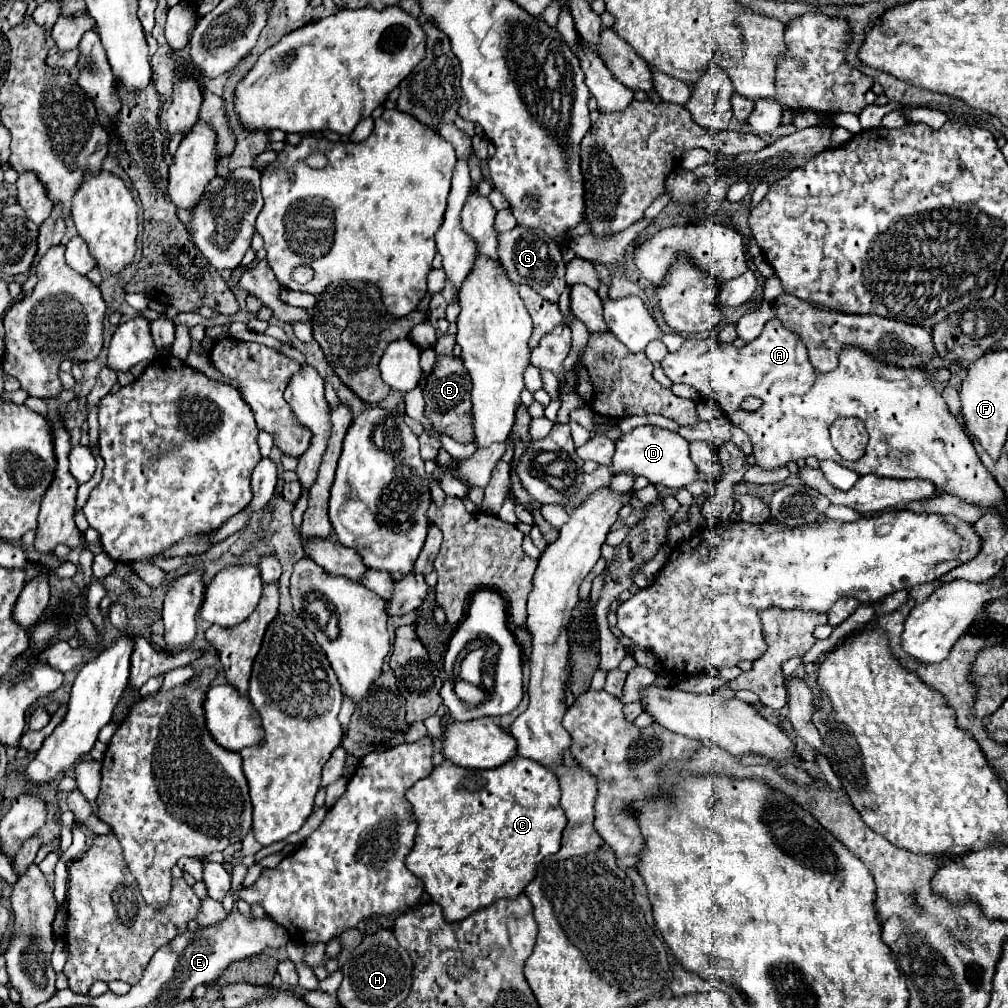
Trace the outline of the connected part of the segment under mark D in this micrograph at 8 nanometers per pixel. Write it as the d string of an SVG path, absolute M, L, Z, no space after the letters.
M638 426L628 434L622 434L616 442L616 452L612 460L614 472L632 470L636 476L648 478L652 484L662 484L666 488L686 488L700 478L696 464L690 460L688 442L676 432L658 428L658 426Z

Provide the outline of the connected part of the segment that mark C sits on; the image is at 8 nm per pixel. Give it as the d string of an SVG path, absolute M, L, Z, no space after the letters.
M516 756L512 760L508 760L506 764L492 768L492 770L474 770L474 768L460 768L448 760L444 760L440 766L434 766L432 774L424 780L418 780L408 792L406 792L406 800L410 802L418 828L416 828L416 838L414 838L414 846L412 852L408 854L406 860L406 868L418 876L424 882L424 890L430 894L430 898L440 904L440 908L444 910L444 918L448 918L448 922L460 922L462 918L468 918L470 914L474 914L476 910L490 906L492 902L500 900L500 898L516 898L524 892L524 888L532 882L532 878L536 876L536 868L538 864L550 856L556 854L560 850L560 838L562 838L562 830L566 826L566 814L564 810L560 810L560 786L558 786L558 778L552 770L548 770L546 766L540 766L540 762L530 760L530 758L522 758Z

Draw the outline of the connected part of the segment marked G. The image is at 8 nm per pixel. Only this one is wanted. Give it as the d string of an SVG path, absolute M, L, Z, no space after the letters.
M516 226L514 230L498 234L498 256L514 284L526 284L526 286L534 288L540 296L550 300L552 304L558 304L560 294L564 292L564 288L568 284L564 278L566 270L564 270L562 252L560 252L560 246L556 244L556 240L548 238L548 234L544 234L542 230Z

